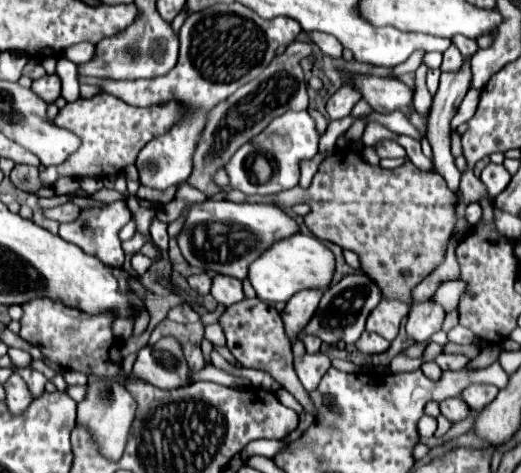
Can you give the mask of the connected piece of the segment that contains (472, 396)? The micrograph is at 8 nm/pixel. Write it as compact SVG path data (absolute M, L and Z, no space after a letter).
M474 385L474 387L468 387L466 391L462 391L462 399L468 403L470 409L482 409L496 397L496 393L498 393L498 389L494 389L490 385Z

